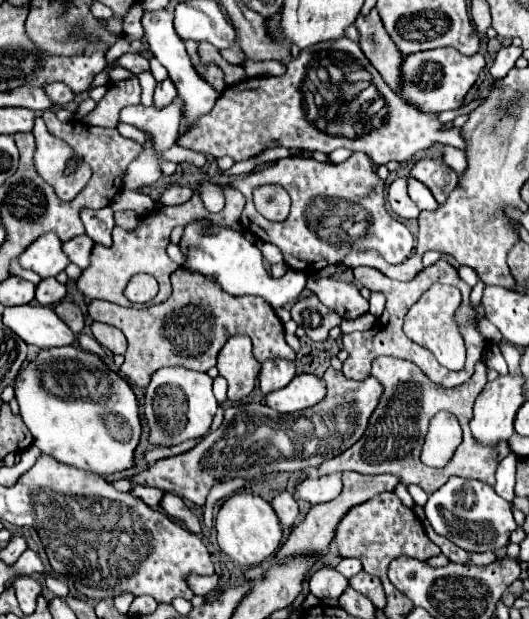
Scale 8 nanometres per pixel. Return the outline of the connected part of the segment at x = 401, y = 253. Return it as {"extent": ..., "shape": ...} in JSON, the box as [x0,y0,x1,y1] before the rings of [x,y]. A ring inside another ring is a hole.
{"extent":[230,152,414,276],"shape":[[[354,152],[342,164],[288,156],[280,158],[276,164],[240,176],[230,184],[246,196],[246,206],[240,218],[242,230],[250,230],[256,238],[278,246],[284,254],[284,262],[306,276],[312,276],[328,264],[340,264],[350,252],[376,250],[390,264],[400,264],[412,254],[414,238],[408,228],[386,210],[386,180],[376,174],[364,152]],[[264,184],[278,184],[290,194],[292,210],[284,222],[272,222],[254,210],[252,190]]]}

